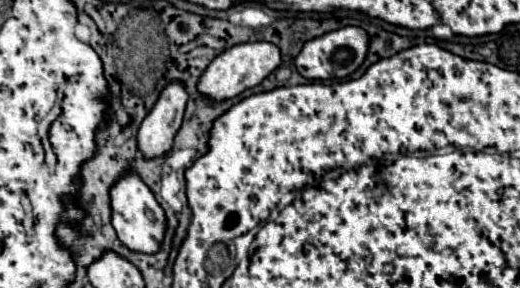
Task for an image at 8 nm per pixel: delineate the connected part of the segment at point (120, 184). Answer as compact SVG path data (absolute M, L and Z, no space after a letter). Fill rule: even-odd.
M134 170L122 174L110 186L110 212L112 212L112 226L118 238L122 240L122 244L126 244L130 250L146 252L146 254L152 254L158 250L158 244L162 242L162 236L164 236L164 226L166 226L164 210L160 208L150 188L142 182L142 178Z

